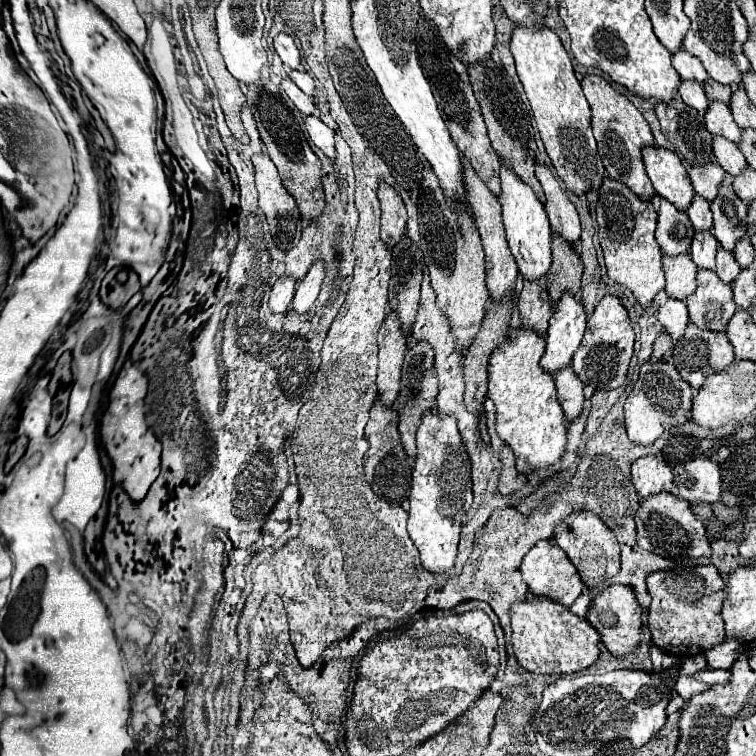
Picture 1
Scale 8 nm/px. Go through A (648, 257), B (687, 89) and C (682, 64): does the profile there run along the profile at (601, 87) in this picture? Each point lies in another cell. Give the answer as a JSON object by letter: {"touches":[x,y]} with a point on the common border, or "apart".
{"A":{"touches":[628,188]},"B":"apart","C":"apart"}

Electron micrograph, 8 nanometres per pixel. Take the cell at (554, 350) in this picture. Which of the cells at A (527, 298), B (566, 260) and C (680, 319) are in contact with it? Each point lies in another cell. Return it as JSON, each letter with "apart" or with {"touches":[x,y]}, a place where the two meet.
{"A":{"touches":[548,321]},"B":{"touches":[563,293]},"C":"apart"}

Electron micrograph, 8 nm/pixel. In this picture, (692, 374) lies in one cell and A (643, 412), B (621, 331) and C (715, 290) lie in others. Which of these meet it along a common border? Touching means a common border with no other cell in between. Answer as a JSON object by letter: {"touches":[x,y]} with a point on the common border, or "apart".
{"A":{"touches":[682,377]},"B":"apart","C":{"touches":[706,329]}}

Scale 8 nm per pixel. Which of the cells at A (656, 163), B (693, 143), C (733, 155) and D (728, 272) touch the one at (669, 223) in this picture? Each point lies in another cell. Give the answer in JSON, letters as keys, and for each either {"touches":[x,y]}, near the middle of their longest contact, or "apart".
{"A":{"touches":[673,205]},"B":"apart","C":"apart","D":"apart"}

